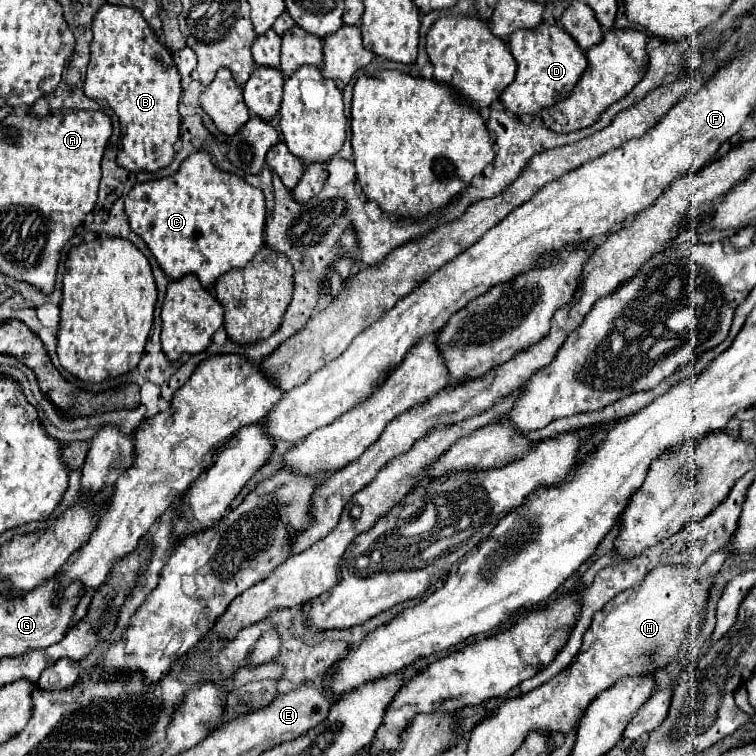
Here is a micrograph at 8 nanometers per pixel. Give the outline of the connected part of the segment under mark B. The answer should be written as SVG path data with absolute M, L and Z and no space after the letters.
M103 5L95 19L93 19L93 41L91 41L91 61L87 65L87 75L85 75L85 85L83 85L83 91L89 99L103 99L107 101L107 105L115 111L115 115L119 117L119 125L121 125L121 151L117 153L117 165L127 169L127 171L149 171L149 173L155 173L159 169L165 169L171 161L173 161L173 155L175 155L175 141L179 139L179 125L181 125L181 117L177 113L177 107L179 107L179 97L181 97L181 77L177 75L177 65L173 63L173 55L167 51L165 45L161 45L155 37L155 33L151 31L151 27L145 23L141 11L133 9L133 7L119 7L119 5Z

